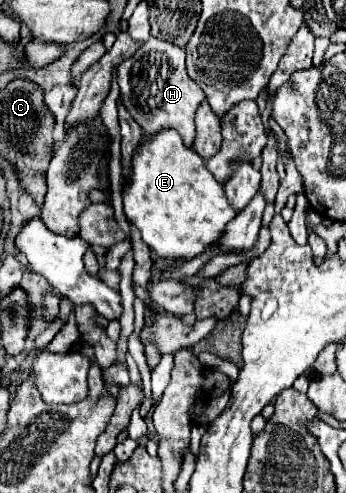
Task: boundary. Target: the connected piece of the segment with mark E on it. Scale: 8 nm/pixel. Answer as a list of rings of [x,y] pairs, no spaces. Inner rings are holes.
[[[162,130],[152,138],[144,138],[140,152],[132,160],[132,180],[124,190],[124,212],[126,218],[140,230],[142,240],[160,258],[170,258],[176,262],[194,260],[208,248],[218,246],[226,224],[236,216],[234,208],[228,204],[222,184],[218,184],[206,170],[204,160],[192,148],[184,146],[182,136],[176,130]]]

